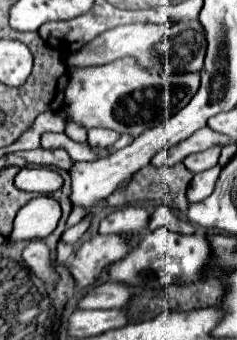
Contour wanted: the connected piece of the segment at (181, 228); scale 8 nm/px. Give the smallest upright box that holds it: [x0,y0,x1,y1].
[148,206,196,236]

